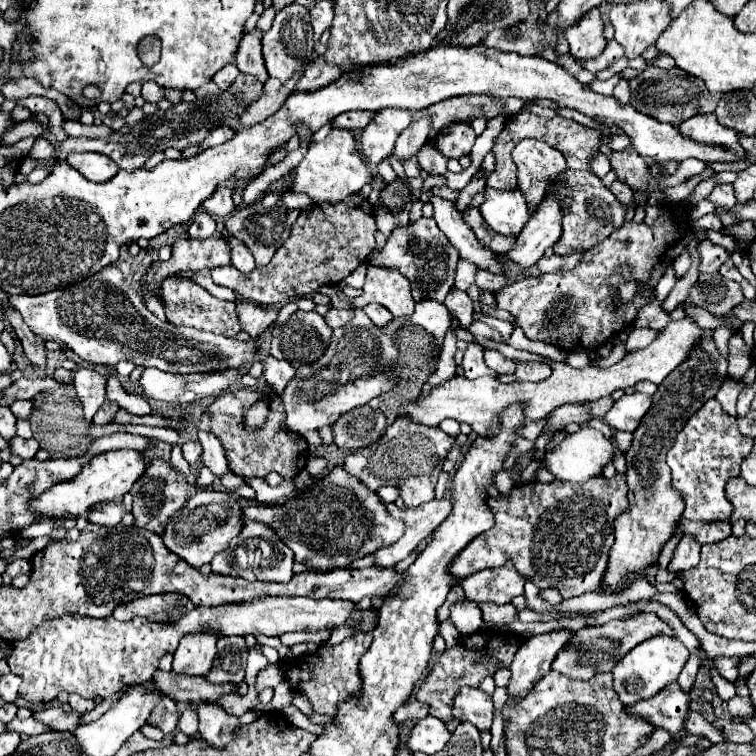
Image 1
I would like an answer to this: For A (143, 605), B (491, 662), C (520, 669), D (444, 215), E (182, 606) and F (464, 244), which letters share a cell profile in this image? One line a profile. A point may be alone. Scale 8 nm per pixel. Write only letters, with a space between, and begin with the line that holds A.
A E
B
C
D F

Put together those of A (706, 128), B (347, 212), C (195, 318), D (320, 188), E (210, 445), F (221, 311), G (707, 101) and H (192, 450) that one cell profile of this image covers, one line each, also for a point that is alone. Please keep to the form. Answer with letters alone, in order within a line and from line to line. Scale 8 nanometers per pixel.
A
B
C F
D
E
G
H

